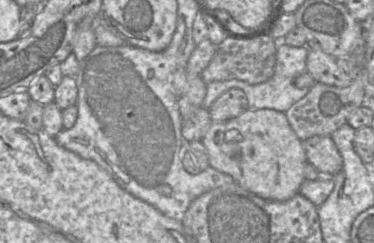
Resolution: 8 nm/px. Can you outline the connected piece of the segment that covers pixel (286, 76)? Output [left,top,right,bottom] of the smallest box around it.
[203,43,310,112]

